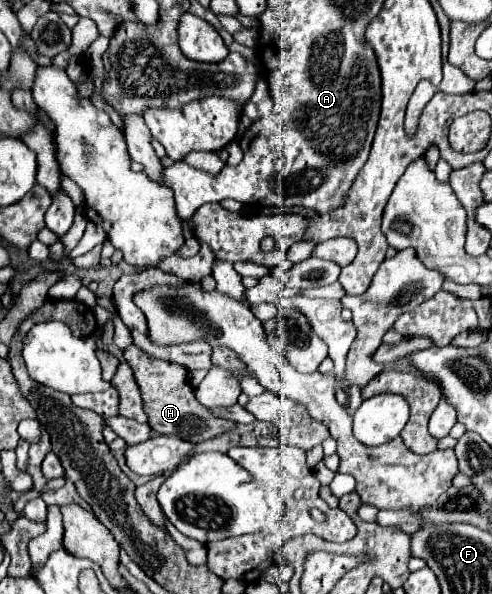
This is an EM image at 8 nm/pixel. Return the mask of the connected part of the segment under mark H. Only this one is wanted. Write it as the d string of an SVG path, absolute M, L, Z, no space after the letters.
M131 345L125 351L125 361L129 363L129 367L135 373L137 385L139 385L143 401L145 401L145 413L149 417L149 425L153 427L153 431L157 435L175 435L183 441L199 443L205 439L213 439L213 437L229 431L235 425L231 421L213 417L209 413L209 409L203 407L195 399L195 393L187 383L187 369L177 367L175 363L151 359L151 357L143 355L143 351L139 351L139 347L135 347L135 345Z

